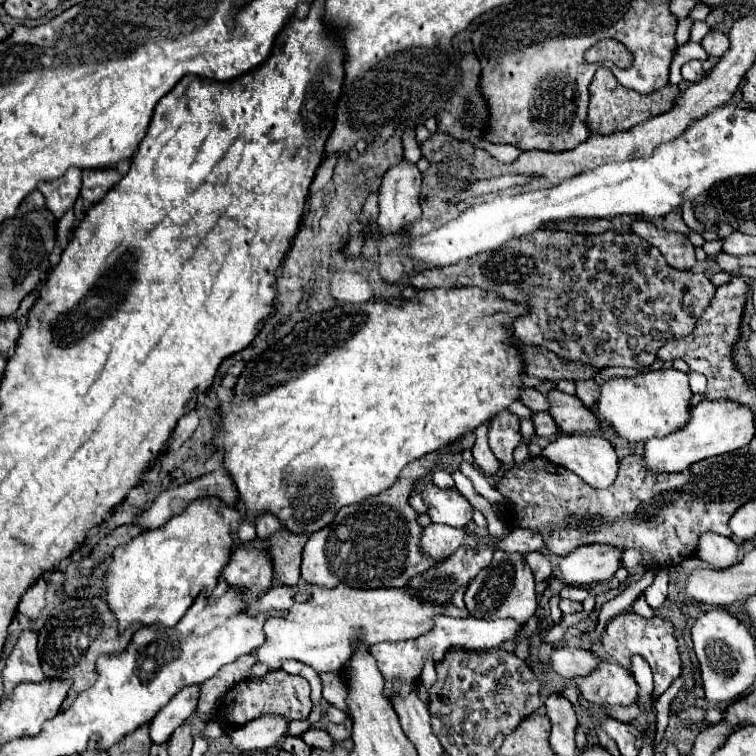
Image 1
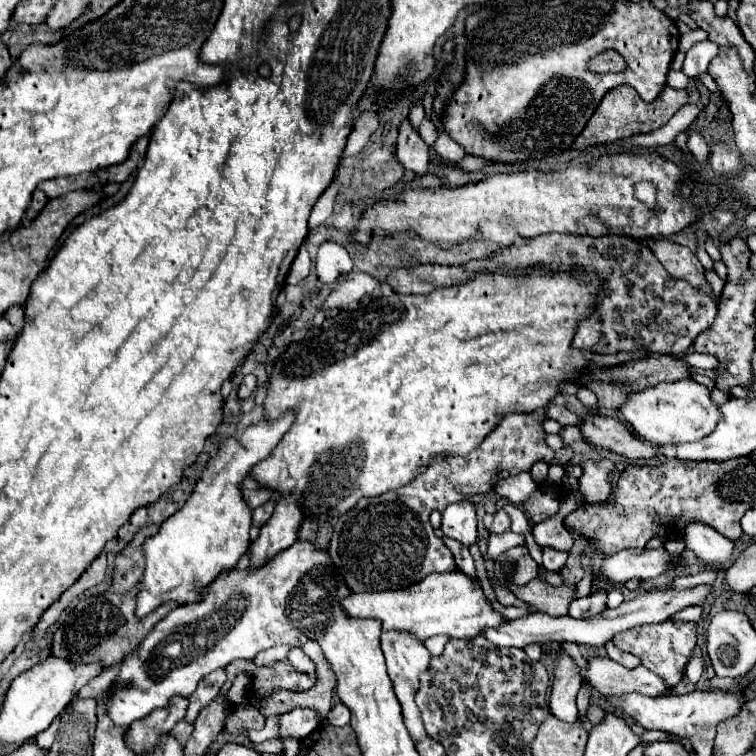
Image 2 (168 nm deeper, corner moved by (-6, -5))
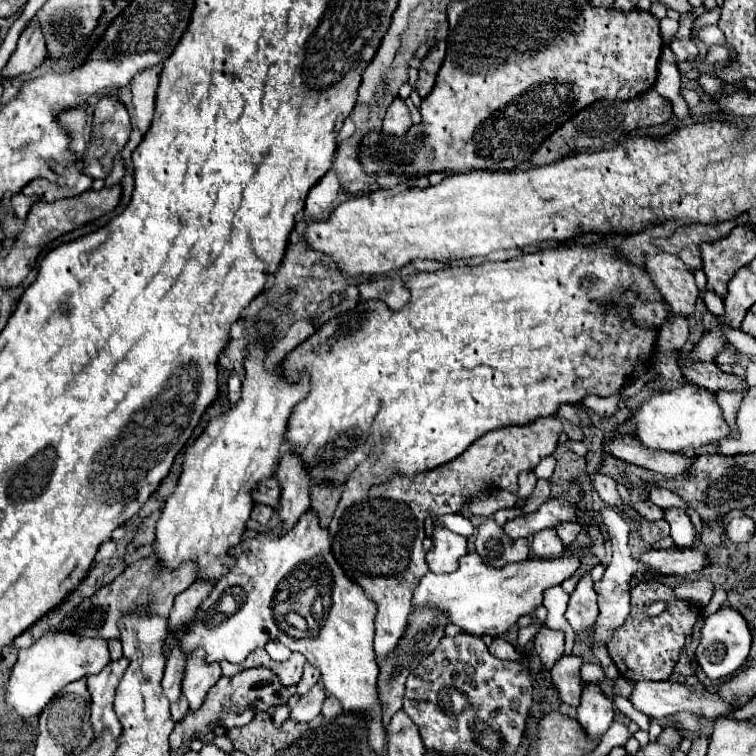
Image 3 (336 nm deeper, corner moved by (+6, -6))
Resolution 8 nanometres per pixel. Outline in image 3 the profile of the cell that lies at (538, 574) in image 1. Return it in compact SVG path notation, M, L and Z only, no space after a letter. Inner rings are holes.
M546 529L534 535L532 539L532 555L538 559L556 559L562 557L564 553L564 545L562 541L556 537L554 529Z

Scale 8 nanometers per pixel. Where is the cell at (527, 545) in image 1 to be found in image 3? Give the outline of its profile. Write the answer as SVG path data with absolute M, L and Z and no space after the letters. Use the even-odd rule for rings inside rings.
M560 523L556 527L556 533L564 545L570 545L576 539L576 535L580 533L580 529L582 529L580 523Z

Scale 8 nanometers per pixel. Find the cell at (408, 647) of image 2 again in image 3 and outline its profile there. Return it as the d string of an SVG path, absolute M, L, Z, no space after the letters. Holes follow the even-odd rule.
M540 417L526 425L508 425L482 435L460 457L456 457L448 465L440 465L440 469L432 469L432 473L422 473L416 477L390 477L388 481L378 483L378 479L374 479L372 473L368 473L368 465L360 465L360 469L356 469L356 473L348 477L336 513L330 521L332 553L344 569L344 573L348 575L348 579L358 583L368 595L368 599L374 601L378 607L373 640L374 653L378 659L388 657L404 637L410 615L412 585L416 585L416 581L420 581L420 577L424 577L424 573L430 571L426 563L426 551L422 549L422 541L426 537L424 519L428 516L438 517L457 513L462 505L462 499L476 491L506 489L516 493L518 475L522 471L532 471L544 457L550 457L556 449L560 433L562 425L556 417Z

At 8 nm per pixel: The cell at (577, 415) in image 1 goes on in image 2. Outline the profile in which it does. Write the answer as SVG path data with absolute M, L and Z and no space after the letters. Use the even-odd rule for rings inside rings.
M588 416L582 420L580 430L582 430L582 436L592 446L600 446L604 450L616 452L616 454L630 458L630 460L638 460L638 458L650 460L660 454L646 440L640 440L634 434L630 434L630 430L618 418Z

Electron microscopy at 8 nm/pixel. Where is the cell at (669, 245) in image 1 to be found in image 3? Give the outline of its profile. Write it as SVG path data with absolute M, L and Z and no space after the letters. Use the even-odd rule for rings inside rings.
M672 253L646 255L646 273L658 287L662 297L670 303L672 311L678 315L692 315L698 301L698 287L694 283L692 271Z

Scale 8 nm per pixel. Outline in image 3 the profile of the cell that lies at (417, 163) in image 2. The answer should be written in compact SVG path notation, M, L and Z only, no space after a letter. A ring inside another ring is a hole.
M396 97L394 103L386 111L382 133L384 135L394 135L394 137L404 137L406 131L410 129L410 125L412 125L412 121L410 121L408 107L400 97Z

